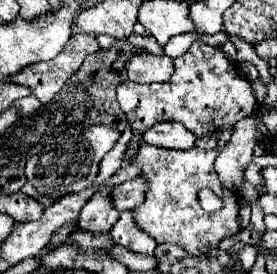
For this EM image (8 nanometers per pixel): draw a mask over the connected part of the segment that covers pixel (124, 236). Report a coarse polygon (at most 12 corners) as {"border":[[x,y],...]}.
{"border":[[121,213],[109,233],[129,251],[155,255],[155,239]]}

